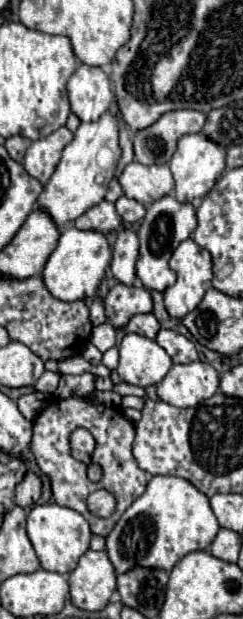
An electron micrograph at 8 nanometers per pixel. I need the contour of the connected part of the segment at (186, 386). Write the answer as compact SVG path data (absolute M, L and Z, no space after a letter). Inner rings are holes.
M200 360L190 364L174 364L158 384L158 398L172 406L188 408L216 394L218 386L218 372L210 364Z

